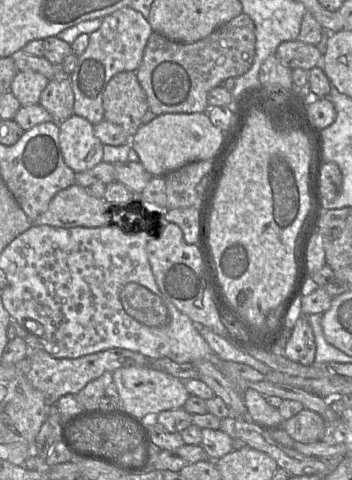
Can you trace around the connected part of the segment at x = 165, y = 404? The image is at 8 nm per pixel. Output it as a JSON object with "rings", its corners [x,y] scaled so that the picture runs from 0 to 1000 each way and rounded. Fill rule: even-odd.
{"rings":[[[349,765],[318,775],[321,794],[347,833],[347,856],[406,873],[432,873],[460,856],[517,850],[540,825],[523,796],[477,777],[412,765]]]}

